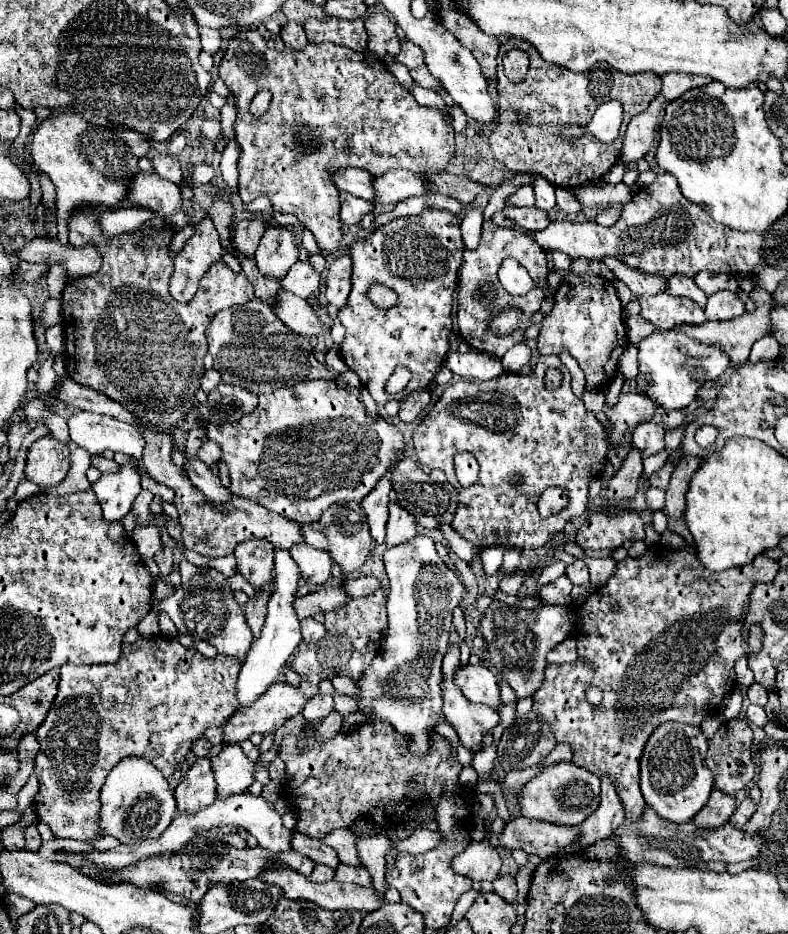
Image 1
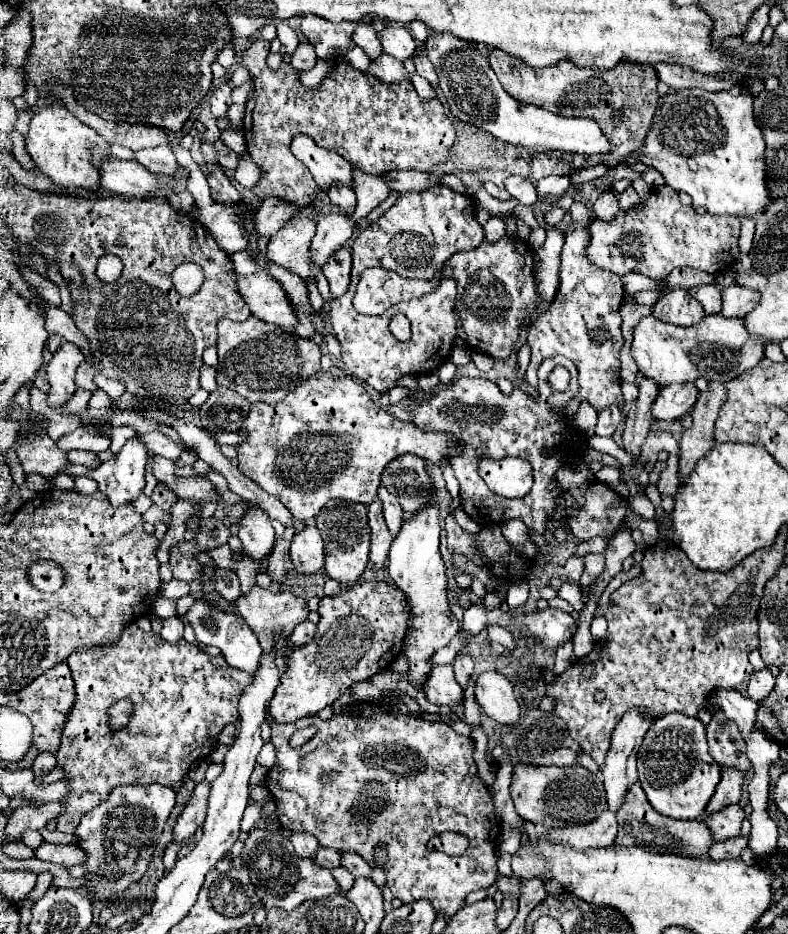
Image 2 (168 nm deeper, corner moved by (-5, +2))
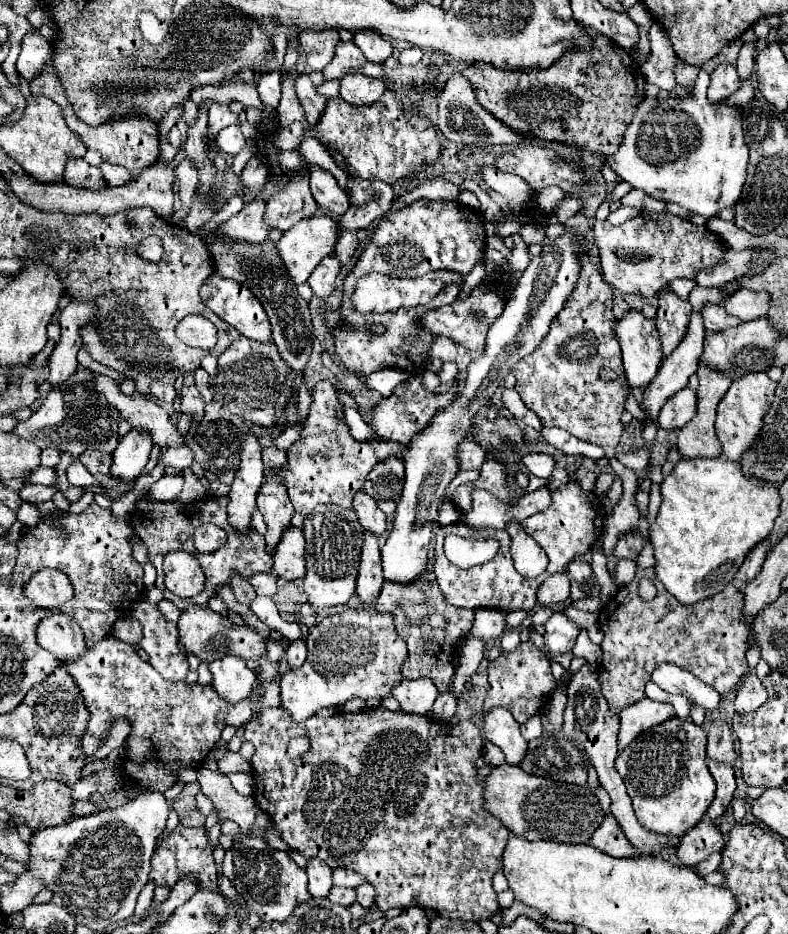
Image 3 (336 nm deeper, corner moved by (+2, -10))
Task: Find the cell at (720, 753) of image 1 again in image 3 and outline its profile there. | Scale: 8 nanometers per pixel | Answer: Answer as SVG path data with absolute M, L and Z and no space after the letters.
M712 719L710 723L706 721L704 729L708 731L708 757L714 761L724 761L724 763L734 763L736 761L736 751L734 751L734 735L732 729L724 719Z

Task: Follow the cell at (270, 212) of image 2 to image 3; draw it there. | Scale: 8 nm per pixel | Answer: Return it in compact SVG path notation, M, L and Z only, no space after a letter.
M304 161L304 169L296 169L288 185L266 201L266 221L274 229L288 231L300 219L308 219L316 213L318 205L310 195L306 165L308 163Z

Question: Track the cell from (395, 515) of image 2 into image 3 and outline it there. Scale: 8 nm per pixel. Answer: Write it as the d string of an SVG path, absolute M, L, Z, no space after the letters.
M362 489L354 495L354 511L358 515L358 523L374 533L374 535L384 535L386 531L386 515L378 509L376 501L372 497L368 497Z

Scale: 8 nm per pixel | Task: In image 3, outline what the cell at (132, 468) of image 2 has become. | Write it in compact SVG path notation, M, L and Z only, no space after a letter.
M146 429L128 431L120 439L114 451L112 477L120 477L122 481L136 479L148 463L150 449L152 449L152 437Z

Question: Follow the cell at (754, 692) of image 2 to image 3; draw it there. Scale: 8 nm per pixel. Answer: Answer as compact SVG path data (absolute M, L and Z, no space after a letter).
M748 673L742 677L742 683L738 685L736 689L736 699L734 699L734 705L736 705L736 711L738 713L750 713L750 711L756 711L758 707L762 707L766 703L768 695L766 695L766 689L764 685L760 683L760 679L756 677L756 673Z

